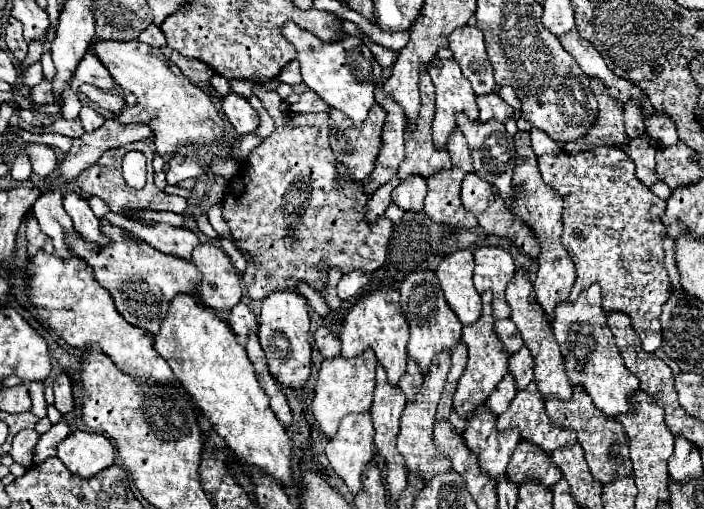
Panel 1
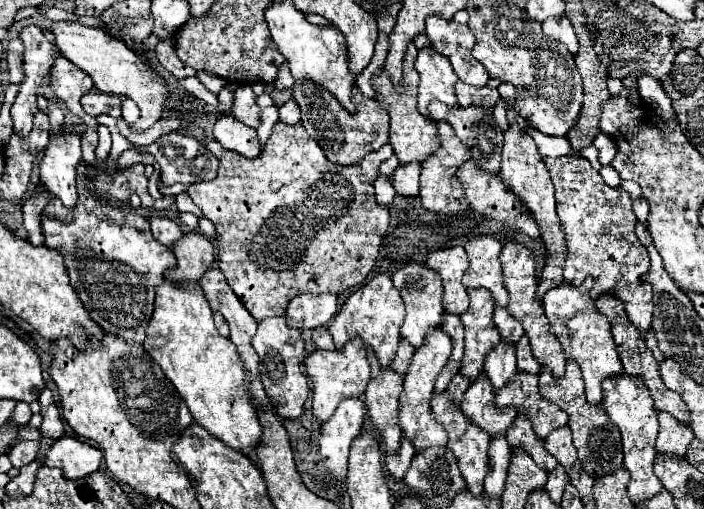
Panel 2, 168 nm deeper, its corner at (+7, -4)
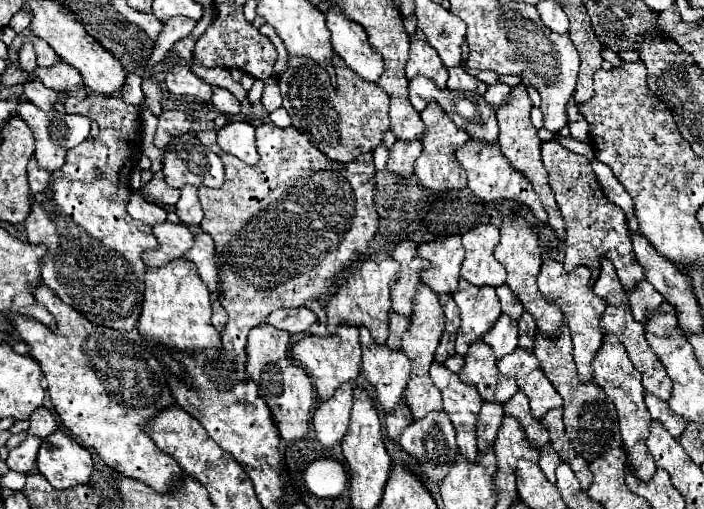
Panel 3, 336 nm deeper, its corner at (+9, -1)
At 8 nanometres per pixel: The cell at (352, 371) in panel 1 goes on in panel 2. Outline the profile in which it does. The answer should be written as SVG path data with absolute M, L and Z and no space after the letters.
M360 338L350 340L344 346L344 350L334 350L334 352L316 350L314 354L310 354L304 360L304 366L306 366L306 372L312 380L312 414L320 424L328 422L328 418L334 414L336 406L342 400L358 398L360 394L364 394L368 380L370 380L370 366L366 360L366 348Z

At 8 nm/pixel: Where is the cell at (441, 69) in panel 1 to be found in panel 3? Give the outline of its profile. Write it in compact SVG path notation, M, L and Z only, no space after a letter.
M416 29L414 35L410 37L410 57L406 61L406 77L412 79L414 75L426 75L434 79L440 89L446 87L446 79L448 79L446 67L438 59L436 51L428 45L420 29Z

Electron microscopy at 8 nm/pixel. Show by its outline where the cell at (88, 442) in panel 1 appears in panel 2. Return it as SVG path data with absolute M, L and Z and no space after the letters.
M62 436L46 452L44 464L50 468L60 468L66 478L84 478L100 468L102 450L94 448L78 438Z

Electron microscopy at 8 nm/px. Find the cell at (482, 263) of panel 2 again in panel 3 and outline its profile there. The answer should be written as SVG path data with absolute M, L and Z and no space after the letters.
M478 225L462 235L466 257L460 275L472 285L500 287L506 283L506 269L494 259L492 251L498 245L500 233L494 225Z

